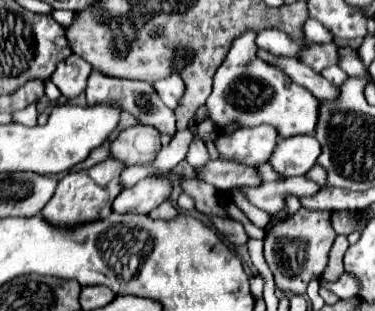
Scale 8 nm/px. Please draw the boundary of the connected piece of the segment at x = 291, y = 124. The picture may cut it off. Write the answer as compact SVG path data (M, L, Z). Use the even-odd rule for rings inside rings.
M245 30L241 36L237 36L225 62L217 68L213 92L207 100L209 118L219 128L227 124L227 118L241 118L243 126L273 124L281 132L281 138L313 134L319 118L319 100L307 88L295 84L281 68L259 60L255 56L255 36L257 34L253 30Z

